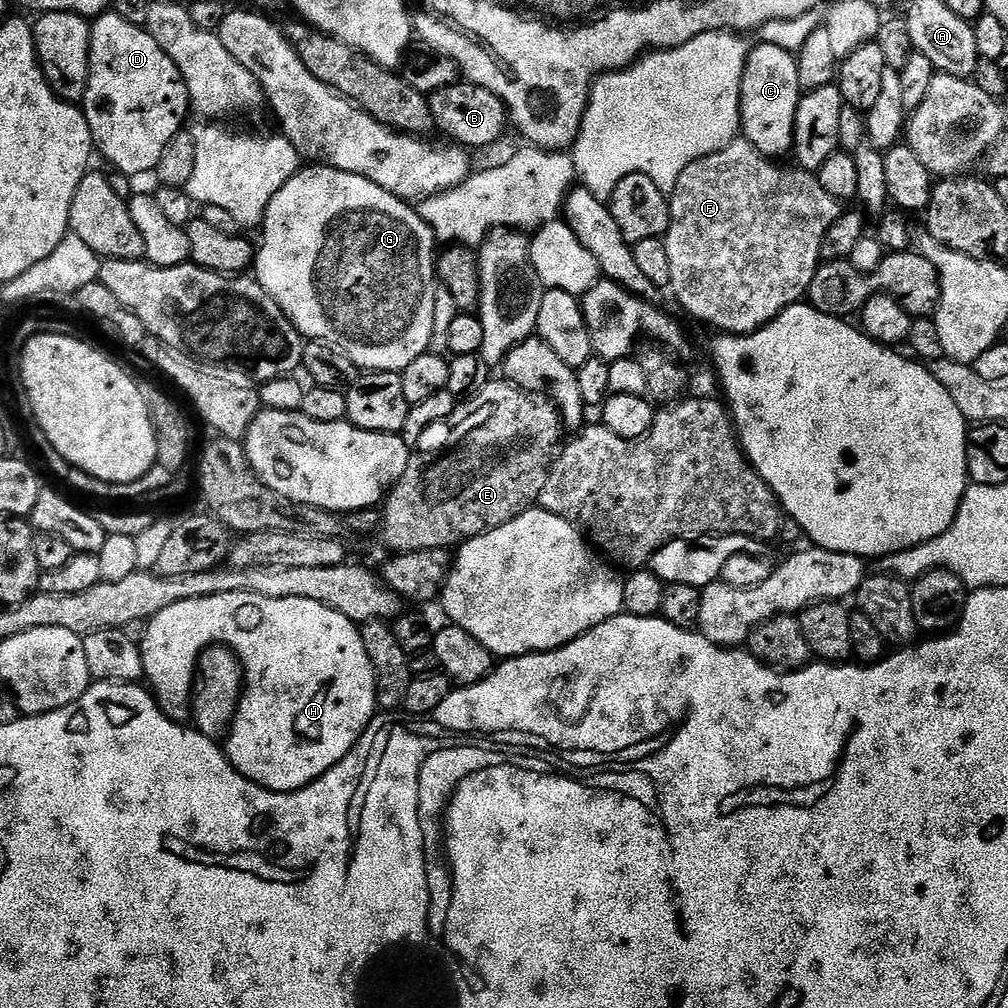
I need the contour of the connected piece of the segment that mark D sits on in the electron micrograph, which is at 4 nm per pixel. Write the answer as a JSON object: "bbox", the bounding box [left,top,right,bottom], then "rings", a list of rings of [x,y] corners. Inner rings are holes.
{"bbox":[82,11,190,176],"rings":[[[107,11],[91,21],[90,62],[88,63],[88,85],[82,101],[82,111],[92,131],[92,142],[100,152],[124,176],[140,176],[143,172],[155,173],[162,150],[185,127],[184,119],[190,113],[190,101],[186,82],[170,62],[166,50],[154,42],[147,27],[139,28],[126,18],[118,18],[114,11]]]}

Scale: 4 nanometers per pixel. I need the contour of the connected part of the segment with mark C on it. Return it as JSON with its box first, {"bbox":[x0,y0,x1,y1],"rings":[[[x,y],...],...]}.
{"bbox":[740,43,802,158],"rings":[[[757,43],[749,51],[740,87],[740,127],[748,140],[763,156],[784,158],[794,142],[794,118],[802,95],[797,57],[787,48]]]}

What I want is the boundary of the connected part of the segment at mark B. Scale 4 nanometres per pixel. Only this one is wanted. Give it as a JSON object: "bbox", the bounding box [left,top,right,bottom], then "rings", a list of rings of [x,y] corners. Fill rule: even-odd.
{"bbox":[428,82,510,150],"rings":[[[457,82],[446,85],[428,96],[428,105],[435,131],[440,131],[444,135],[441,137],[468,150],[490,147],[507,128],[510,128],[507,106],[493,92],[477,84]]]}

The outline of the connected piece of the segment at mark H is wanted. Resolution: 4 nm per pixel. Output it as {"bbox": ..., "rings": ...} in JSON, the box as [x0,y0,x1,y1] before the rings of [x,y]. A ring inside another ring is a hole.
{"bbox":[140,592,378,792],"rings":[[[231,592],[230,594],[214,594],[206,598],[190,598],[186,602],[174,602],[174,606],[166,606],[158,614],[154,614],[148,621],[146,638],[142,638],[140,653],[144,667],[144,680],[150,689],[156,705],[170,717],[171,720],[184,722],[189,719],[190,705],[194,695],[194,681],[198,676],[200,656],[213,646],[231,648],[240,659],[240,666],[244,670],[244,686],[240,693],[240,704],[232,719],[232,726],[226,733],[226,755],[234,770],[242,774],[250,782],[268,788],[271,792],[297,792],[308,784],[313,784],[322,774],[326,774],[354,745],[360,741],[360,736],[368,729],[378,712],[376,702],[376,671],[370,662],[370,654],[366,654],[366,646],[362,646],[359,627],[348,620],[338,610],[326,606],[322,602],[310,602],[310,598],[262,598],[258,594],[245,592]]]}

